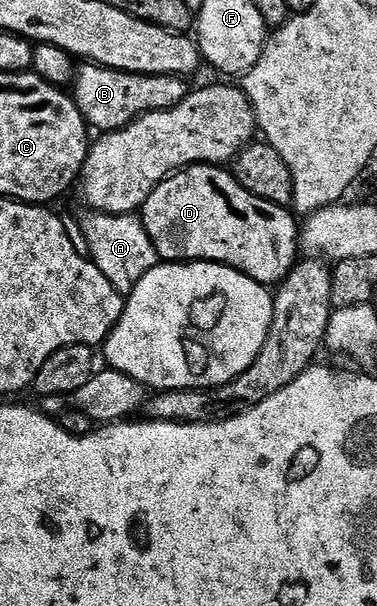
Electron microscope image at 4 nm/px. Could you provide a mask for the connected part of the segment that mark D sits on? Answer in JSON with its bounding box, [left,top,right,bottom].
[142,164,302,286]

